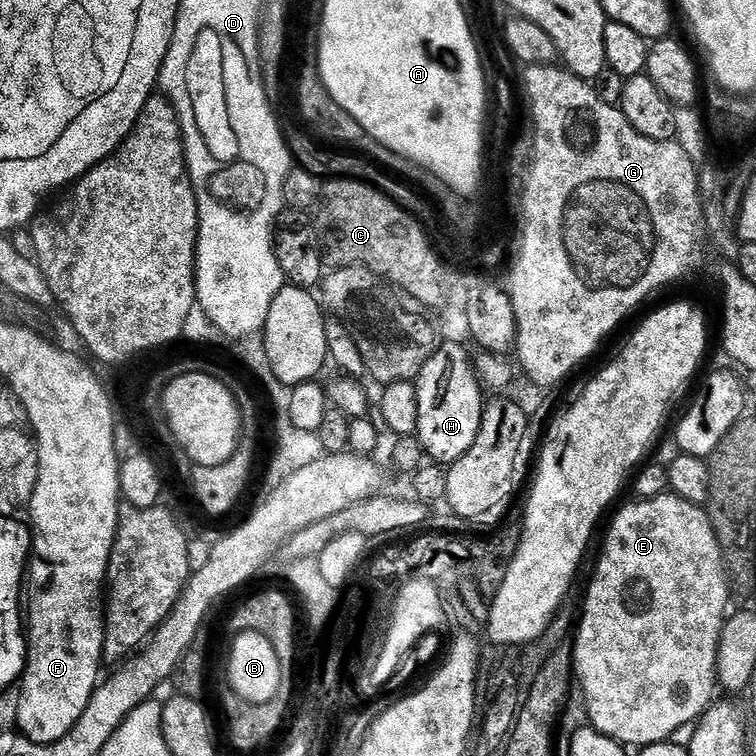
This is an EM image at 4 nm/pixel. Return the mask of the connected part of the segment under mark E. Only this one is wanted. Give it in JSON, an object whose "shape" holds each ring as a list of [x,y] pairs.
{"shape":[[[663,494],[652,499],[637,499],[637,504],[628,504],[612,520],[608,528],[608,537],[604,540],[604,553],[596,564],[596,573],[592,576],[592,585],[588,588],[588,597],[584,600],[584,613],[580,616],[580,629],[576,632],[576,652],[574,651],[574,676],[578,681],[578,688],[584,691],[588,699],[588,716],[590,724],[602,735],[614,739],[623,746],[649,744],[669,741],[674,730],[678,730],[692,721],[699,721],[700,717],[712,707],[718,677],[716,663],[720,649],[720,635],[724,629],[724,622],[729,615],[728,598],[730,599],[730,580],[726,575],[723,550],[720,539],[716,537],[716,530],[712,526],[711,518],[701,505],[692,504],[677,494]]]}

